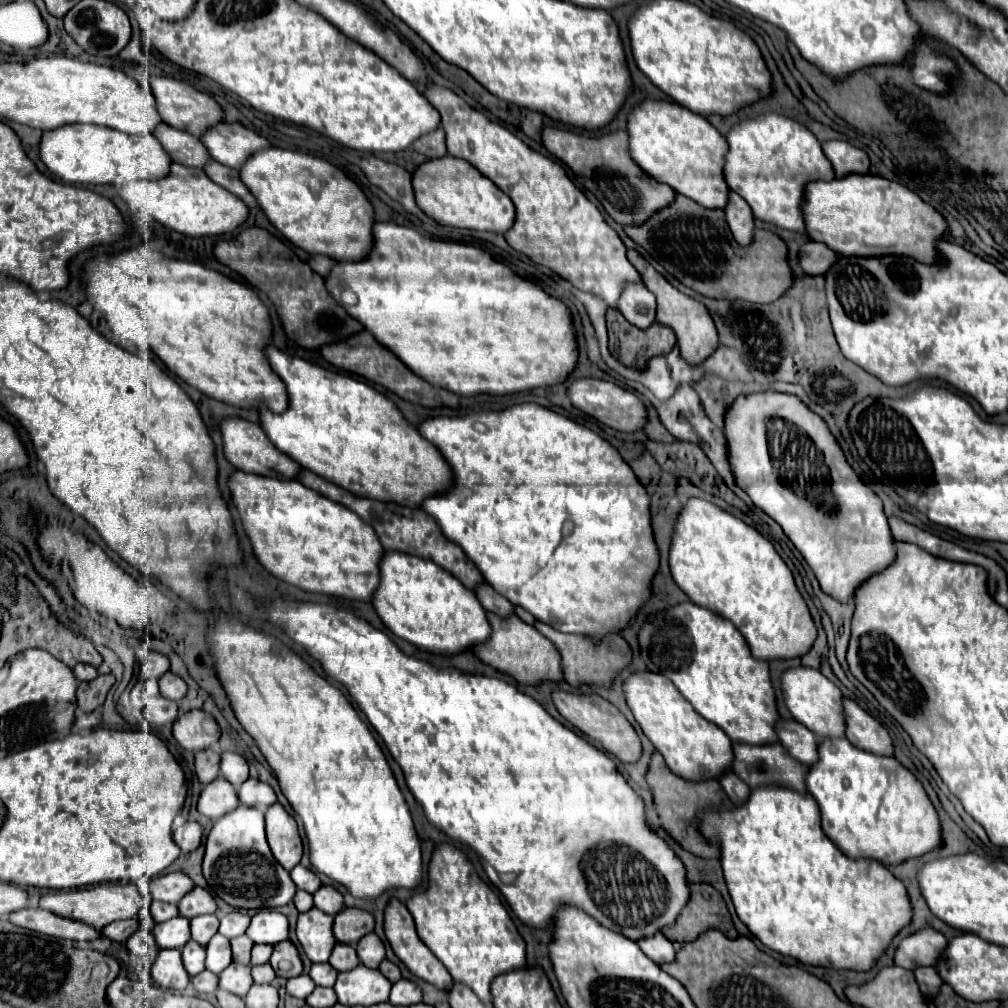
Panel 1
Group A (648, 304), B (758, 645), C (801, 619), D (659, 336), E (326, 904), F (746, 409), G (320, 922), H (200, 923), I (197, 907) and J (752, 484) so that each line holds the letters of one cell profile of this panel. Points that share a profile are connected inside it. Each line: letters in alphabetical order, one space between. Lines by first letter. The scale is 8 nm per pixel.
A
B C
D
E
F J
G
H
I

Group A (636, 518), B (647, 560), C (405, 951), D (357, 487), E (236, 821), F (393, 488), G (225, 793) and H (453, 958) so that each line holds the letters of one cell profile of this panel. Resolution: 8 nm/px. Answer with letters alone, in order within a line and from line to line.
A B
C
D F
E
G
H

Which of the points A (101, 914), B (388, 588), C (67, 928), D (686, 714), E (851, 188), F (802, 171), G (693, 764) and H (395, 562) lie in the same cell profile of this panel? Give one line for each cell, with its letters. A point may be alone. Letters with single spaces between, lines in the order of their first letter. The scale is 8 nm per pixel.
A
B H
C
D G
E
F

